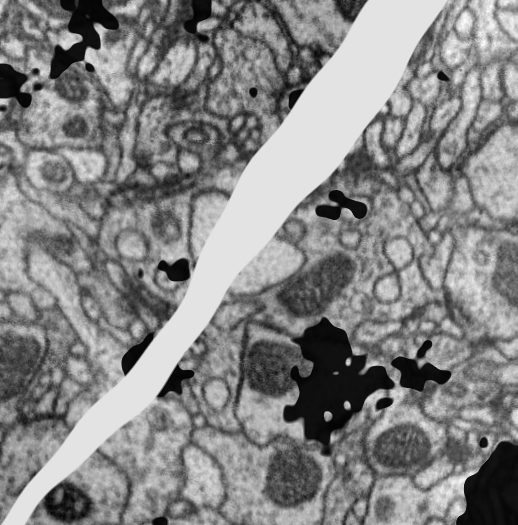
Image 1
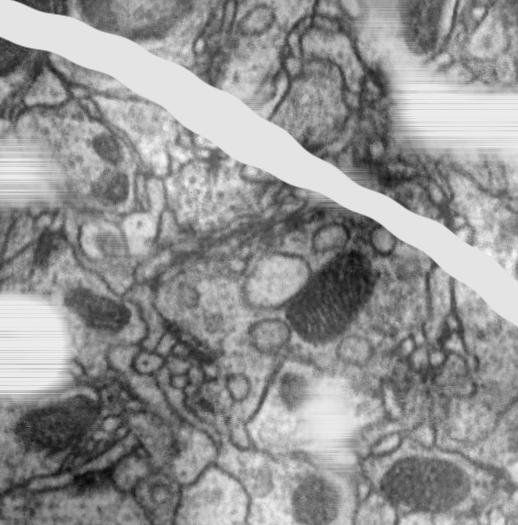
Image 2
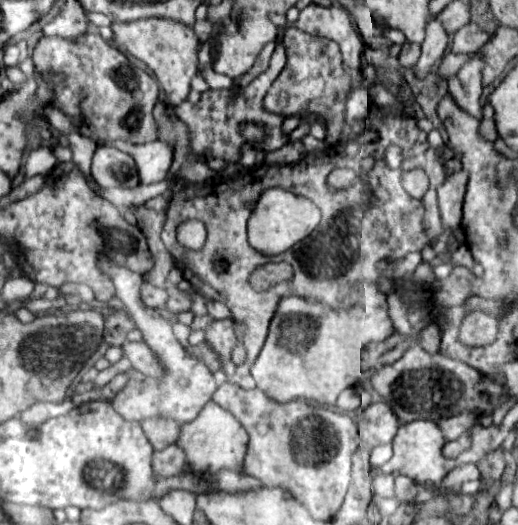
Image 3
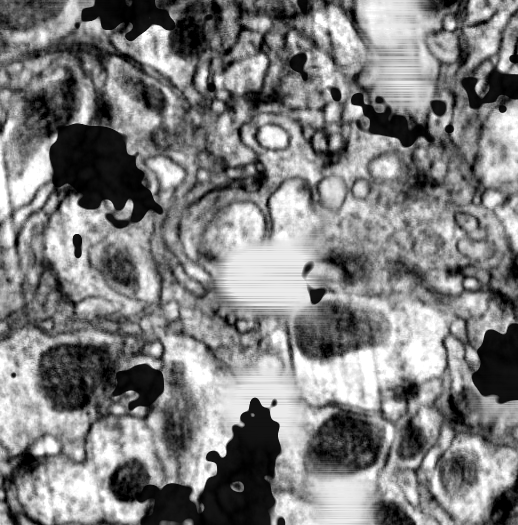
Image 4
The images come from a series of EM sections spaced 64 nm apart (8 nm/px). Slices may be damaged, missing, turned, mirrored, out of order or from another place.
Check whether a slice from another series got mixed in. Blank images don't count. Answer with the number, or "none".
none

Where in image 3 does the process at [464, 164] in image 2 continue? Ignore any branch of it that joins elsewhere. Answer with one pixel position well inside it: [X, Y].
[466, 88]

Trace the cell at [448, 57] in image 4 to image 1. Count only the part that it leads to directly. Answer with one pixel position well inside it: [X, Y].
[426, 90]

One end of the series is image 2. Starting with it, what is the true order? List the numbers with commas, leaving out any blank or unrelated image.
2, 3, 1, 4

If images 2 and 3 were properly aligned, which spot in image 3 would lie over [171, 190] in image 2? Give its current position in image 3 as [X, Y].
[188, 118]

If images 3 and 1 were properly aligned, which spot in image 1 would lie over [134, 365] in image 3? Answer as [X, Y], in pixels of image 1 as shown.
[83, 380]

